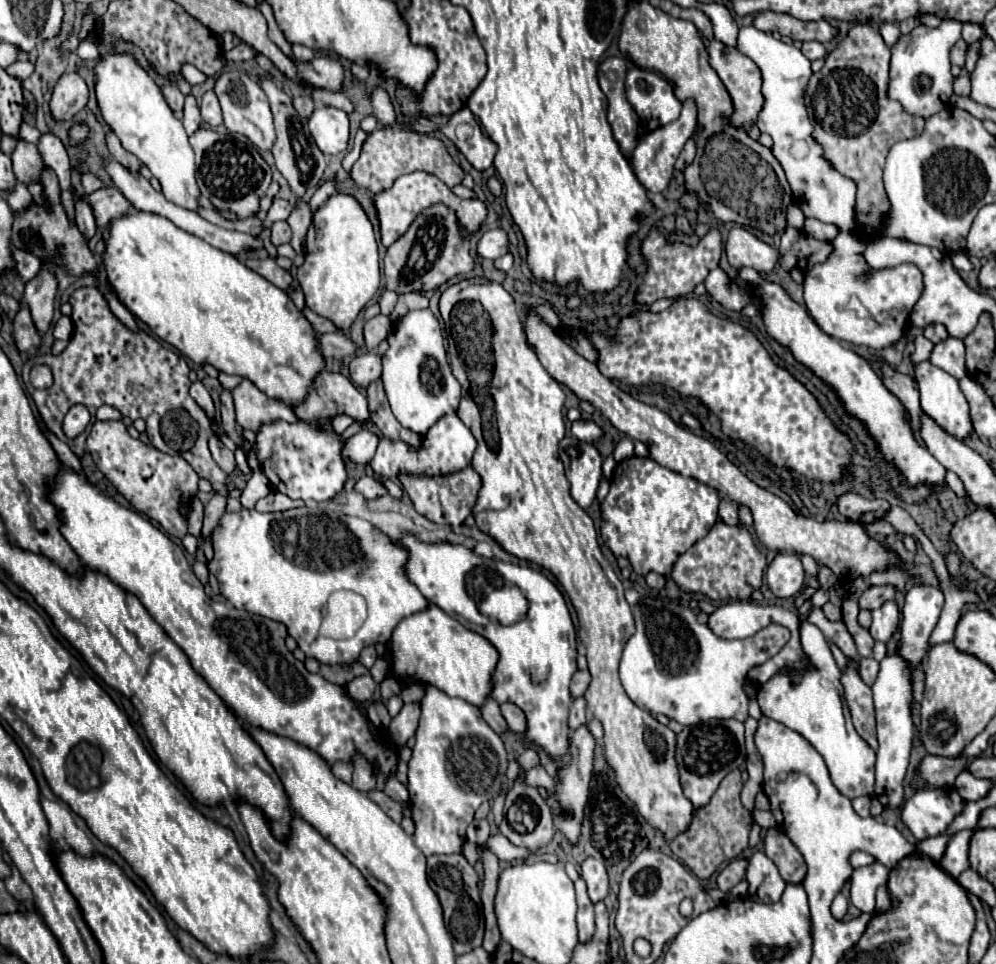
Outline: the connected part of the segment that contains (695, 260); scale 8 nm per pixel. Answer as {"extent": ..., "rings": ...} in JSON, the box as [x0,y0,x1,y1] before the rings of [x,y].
{"extent":[635,230,721,305],"rings":[[[653,230],[647,240],[641,246],[641,252],[647,260],[647,276],[645,282],[635,298],[635,302],[640,305],[651,305],[658,299],[676,298],[691,293],[695,286],[704,282],[709,269],[707,266],[717,266],[719,256],[721,256],[721,234],[719,230],[711,230],[707,236],[699,240],[695,248],[685,246],[685,244],[669,244],[657,230]]]}

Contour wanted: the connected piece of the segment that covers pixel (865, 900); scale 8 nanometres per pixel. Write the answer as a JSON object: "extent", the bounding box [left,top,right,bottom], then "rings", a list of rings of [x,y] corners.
{"extent":[851,862,889,914],"rings":[[[879,862],[855,868],[851,874],[851,904],[861,912],[873,914],[875,890],[889,878],[889,868]]]}

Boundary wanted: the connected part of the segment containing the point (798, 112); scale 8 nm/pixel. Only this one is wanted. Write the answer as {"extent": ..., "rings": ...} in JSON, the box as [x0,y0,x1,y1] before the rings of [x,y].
{"extent":[737,26,855,232],"rings":[[[745,26],[739,30],[737,50],[749,56],[763,74],[763,96],[765,106],[759,114],[759,130],[773,138],[773,156],[785,170],[787,182],[791,186],[795,204],[803,210],[807,218],[815,218],[827,224],[835,224],[841,232],[853,228],[853,202],[855,202],[855,182],[837,174],[825,158],[821,158],[821,146],[813,142],[813,124],[807,118],[803,88],[811,76],[811,62],[801,54],[799,48],[785,44],[773,34],[761,32],[755,26]]]}

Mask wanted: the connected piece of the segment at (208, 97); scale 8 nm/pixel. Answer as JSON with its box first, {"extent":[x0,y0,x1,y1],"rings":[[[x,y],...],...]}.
{"extent":[201,90,223,126],"rings":[[[209,90],[205,96],[203,96],[203,102],[201,102],[201,118],[209,124],[209,126],[219,126],[223,124],[223,116],[221,116],[221,108],[219,108],[219,102],[217,102],[217,96],[213,94],[213,90]]]}

